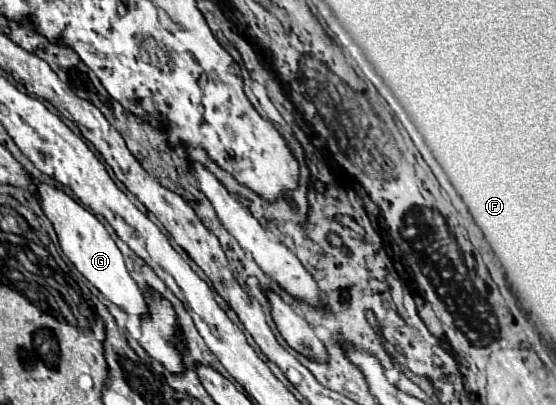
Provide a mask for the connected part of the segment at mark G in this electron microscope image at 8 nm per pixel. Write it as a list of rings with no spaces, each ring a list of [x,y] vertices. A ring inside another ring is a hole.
[[[35,182],[35,198],[45,212],[45,216],[51,220],[63,254],[73,262],[73,266],[113,304],[117,304],[123,312],[145,316],[149,312],[143,292],[139,290],[137,282],[131,278],[129,270],[125,268],[123,254],[105,230],[105,226],[95,218],[95,214],[87,212],[77,200],[69,198],[61,188],[55,188],[45,182]]]

